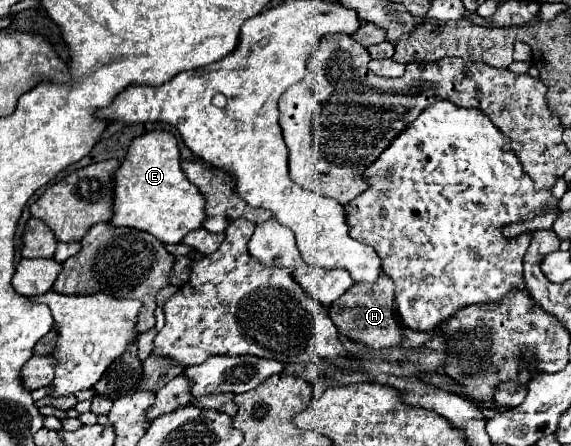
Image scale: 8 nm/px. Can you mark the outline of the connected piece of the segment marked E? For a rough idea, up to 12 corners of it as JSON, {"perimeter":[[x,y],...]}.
{"perimeter":[[133,138],[115,176],[115,228],[179,244],[205,218],[177,140]]}

